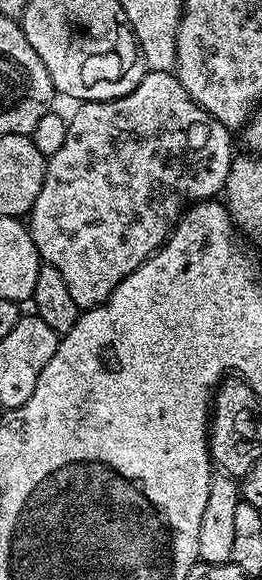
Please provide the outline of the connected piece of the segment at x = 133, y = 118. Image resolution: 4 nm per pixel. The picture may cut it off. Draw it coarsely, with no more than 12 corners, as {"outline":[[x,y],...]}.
{"outline":[[176,72],[78,104],[28,214],[78,310],[224,190]]}

